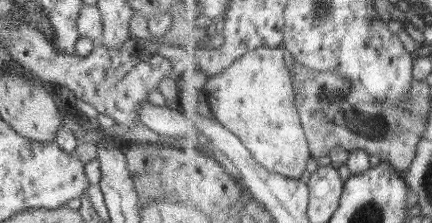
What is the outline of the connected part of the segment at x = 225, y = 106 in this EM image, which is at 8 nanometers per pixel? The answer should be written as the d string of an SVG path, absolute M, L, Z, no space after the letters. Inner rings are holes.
M285 46L259 48L237 60L226 72L204 78L200 92L206 99L206 109L234 130L265 168L300 180L314 151L298 106L298 88L290 60Z

